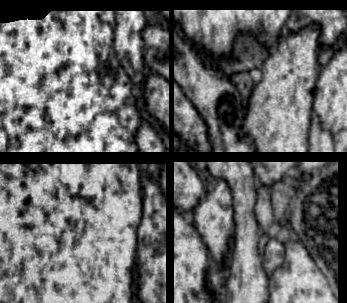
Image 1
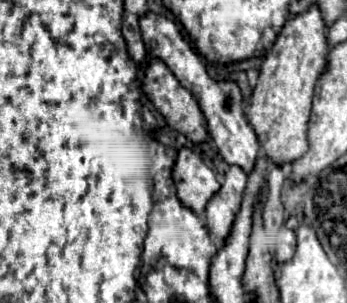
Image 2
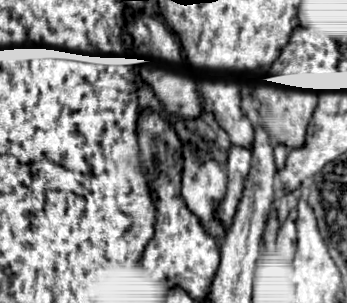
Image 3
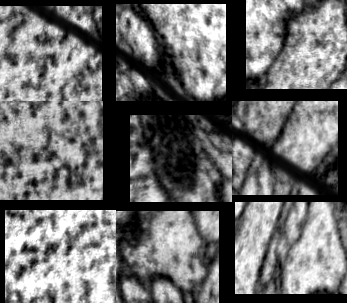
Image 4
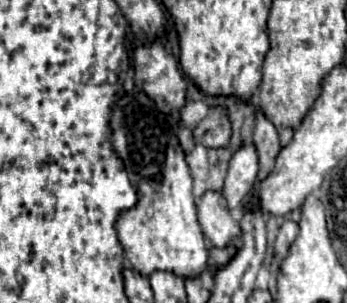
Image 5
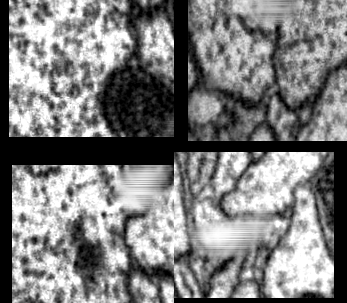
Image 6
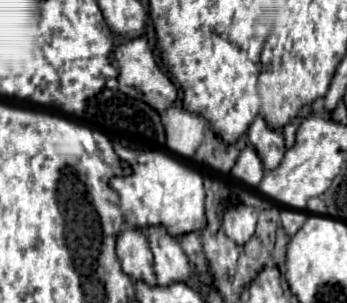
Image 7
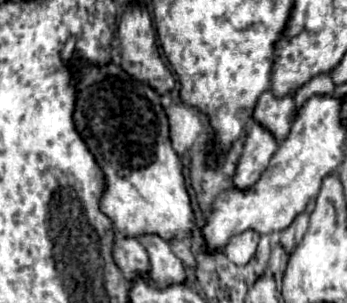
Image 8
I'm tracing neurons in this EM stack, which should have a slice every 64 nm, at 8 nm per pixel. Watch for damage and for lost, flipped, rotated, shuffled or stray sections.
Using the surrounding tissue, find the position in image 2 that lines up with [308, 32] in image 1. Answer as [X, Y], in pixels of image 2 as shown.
[308, 23]

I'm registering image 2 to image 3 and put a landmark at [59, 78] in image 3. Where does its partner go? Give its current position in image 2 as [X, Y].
[60, 85]

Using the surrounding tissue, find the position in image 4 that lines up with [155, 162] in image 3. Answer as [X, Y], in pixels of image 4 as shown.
[182, 166]

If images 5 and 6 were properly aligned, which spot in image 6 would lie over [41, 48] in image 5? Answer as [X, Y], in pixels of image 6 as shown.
[49, 33]

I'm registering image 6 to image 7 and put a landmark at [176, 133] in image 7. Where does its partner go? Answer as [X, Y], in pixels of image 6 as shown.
[194, 111]

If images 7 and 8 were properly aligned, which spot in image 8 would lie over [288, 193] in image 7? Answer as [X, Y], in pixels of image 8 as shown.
[299, 174]

